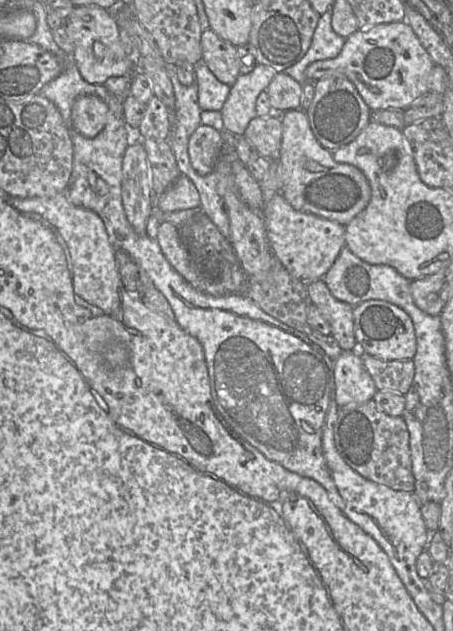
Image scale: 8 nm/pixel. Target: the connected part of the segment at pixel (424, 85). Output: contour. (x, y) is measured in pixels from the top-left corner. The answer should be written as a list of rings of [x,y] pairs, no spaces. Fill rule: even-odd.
[[[391,22],[375,25],[372,28],[359,28],[346,38],[339,55],[333,59],[318,60],[305,70],[307,81],[318,81],[333,74],[344,74],[356,87],[367,106],[372,111],[401,109],[429,91],[428,76],[434,66],[428,52],[424,49],[411,26],[405,22]]]

